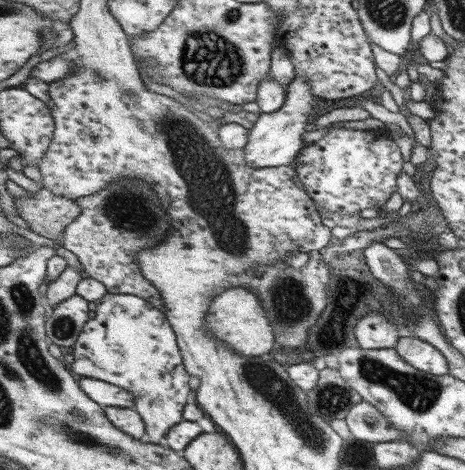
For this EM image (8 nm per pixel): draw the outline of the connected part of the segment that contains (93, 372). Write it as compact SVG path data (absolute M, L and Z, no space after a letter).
M108 293L97 306L96 313L96 317L88 322L79 342L74 346L77 361L70 368L72 372L84 377L105 380L133 392L136 399L135 408L143 414L148 425L148 436L144 441L158 444L162 438L167 438L177 424L185 421L185 411L192 394L192 376L188 374L183 351L179 345L179 335L167 313L141 296Z

